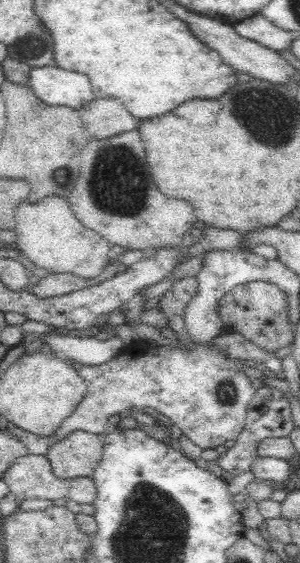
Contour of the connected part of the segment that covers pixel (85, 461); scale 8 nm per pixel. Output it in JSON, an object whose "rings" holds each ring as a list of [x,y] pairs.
{"rings":[[[75,430],[63,441],[52,445],[46,453],[57,478],[92,478],[104,450],[102,434]]]}

